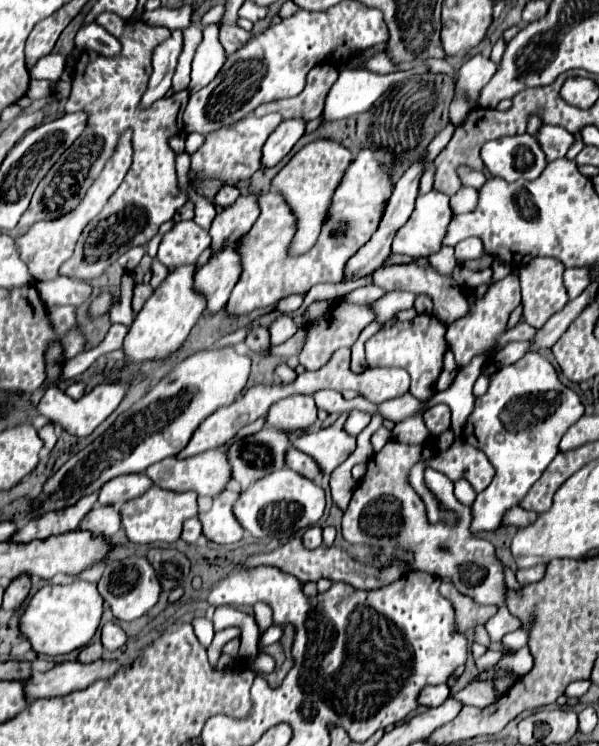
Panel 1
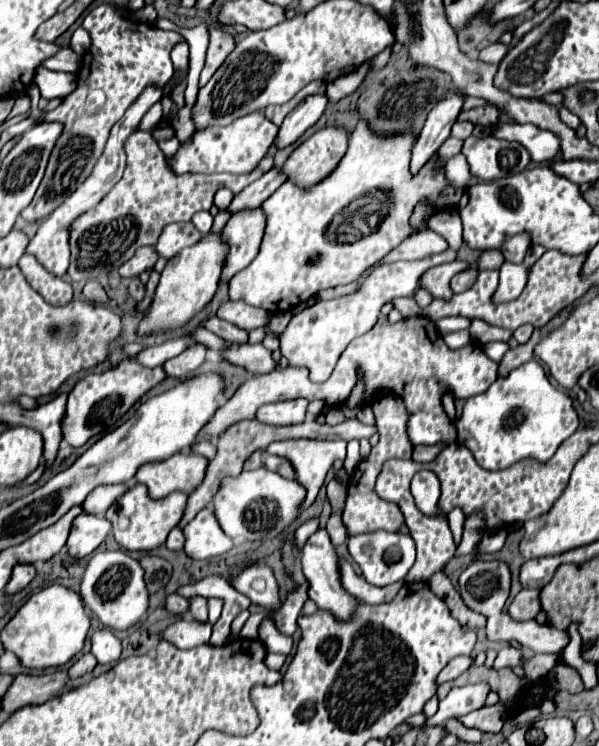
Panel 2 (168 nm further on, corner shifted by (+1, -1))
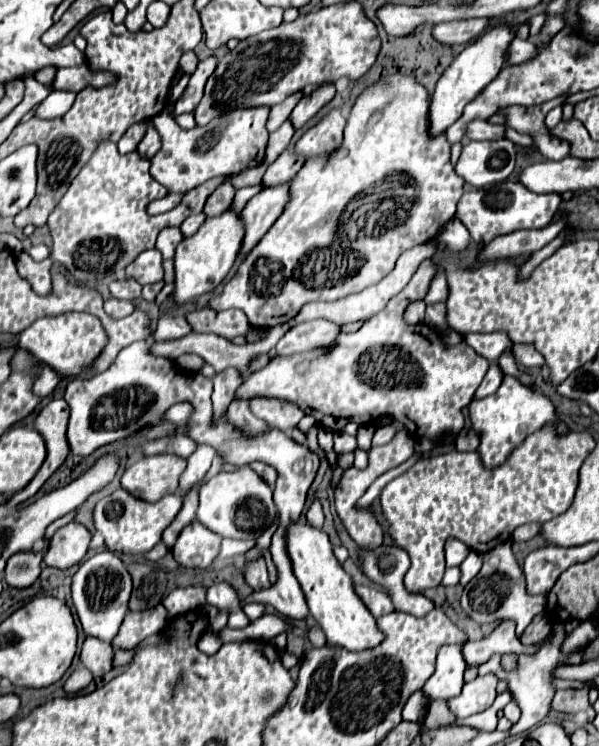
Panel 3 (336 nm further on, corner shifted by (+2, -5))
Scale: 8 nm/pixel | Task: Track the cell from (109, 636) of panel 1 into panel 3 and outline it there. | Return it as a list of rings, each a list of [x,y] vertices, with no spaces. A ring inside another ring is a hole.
[[[88,637],[82,645],[80,661],[86,669],[92,671],[94,677],[102,677],[104,673],[108,673],[112,669],[112,655],[114,655],[114,649],[110,643]]]

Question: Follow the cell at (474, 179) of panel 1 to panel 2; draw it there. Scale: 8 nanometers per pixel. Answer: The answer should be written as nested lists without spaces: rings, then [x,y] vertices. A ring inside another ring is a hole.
[[[459,153],[459,155],[455,155],[453,159],[449,159],[447,163],[445,163],[445,177],[453,183],[453,185],[457,185],[457,187],[467,187],[469,183],[471,183],[471,171],[469,171],[469,163],[467,163],[467,159],[465,159],[465,155],[463,153]]]

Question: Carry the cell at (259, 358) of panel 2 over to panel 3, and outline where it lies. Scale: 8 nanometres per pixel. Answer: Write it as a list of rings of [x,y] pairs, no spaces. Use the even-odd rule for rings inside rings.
[[[288,323],[276,325],[276,327],[272,327],[272,329],[268,331],[268,335],[266,335],[264,339],[260,339],[258,343],[252,343],[252,345],[250,345],[250,343],[246,343],[246,345],[234,345],[234,343],[230,343],[228,339],[222,339],[220,335],[214,335],[214,333],[206,333],[206,335],[190,333],[190,335],[186,335],[186,337],[174,339],[174,341],[154,343],[154,345],[152,345],[152,353],[154,353],[154,355],[160,355],[160,357],[168,357],[168,359],[178,359],[178,357],[184,355],[184,353],[196,353],[196,355],[200,355],[206,363],[210,363],[210,365],[216,369],[216,373],[224,371],[226,367],[236,367],[236,369],[246,377],[246,375],[248,375],[246,369],[248,369],[250,359],[256,357],[256,355],[260,355],[260,353],[268,353],[272,347],[276,347],[278,339],[280,339],[288,329],[290,329]]]

